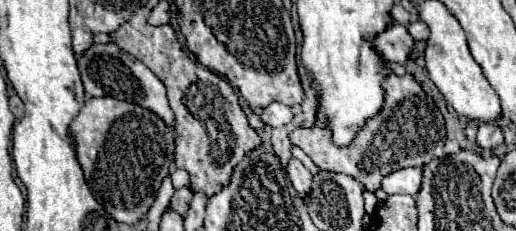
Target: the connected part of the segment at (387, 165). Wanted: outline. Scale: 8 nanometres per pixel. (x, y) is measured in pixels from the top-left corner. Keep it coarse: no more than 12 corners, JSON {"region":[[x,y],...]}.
{"region":[[389,74],[385,104],[347,148],[323,124],[291,140],[321,170],[375,192],[443,158],[445,122],[419,82]]}

